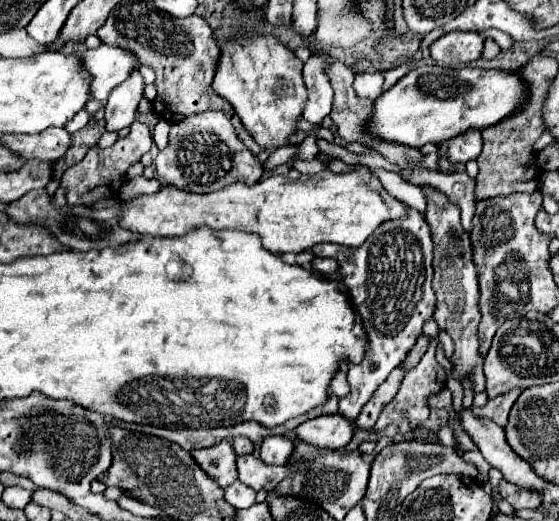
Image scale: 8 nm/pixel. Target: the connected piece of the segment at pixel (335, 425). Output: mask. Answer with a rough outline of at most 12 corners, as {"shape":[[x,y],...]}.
{"shape":[[324,414],[300,424],[294,436],[338,450],[354,436],[342,414]]}

